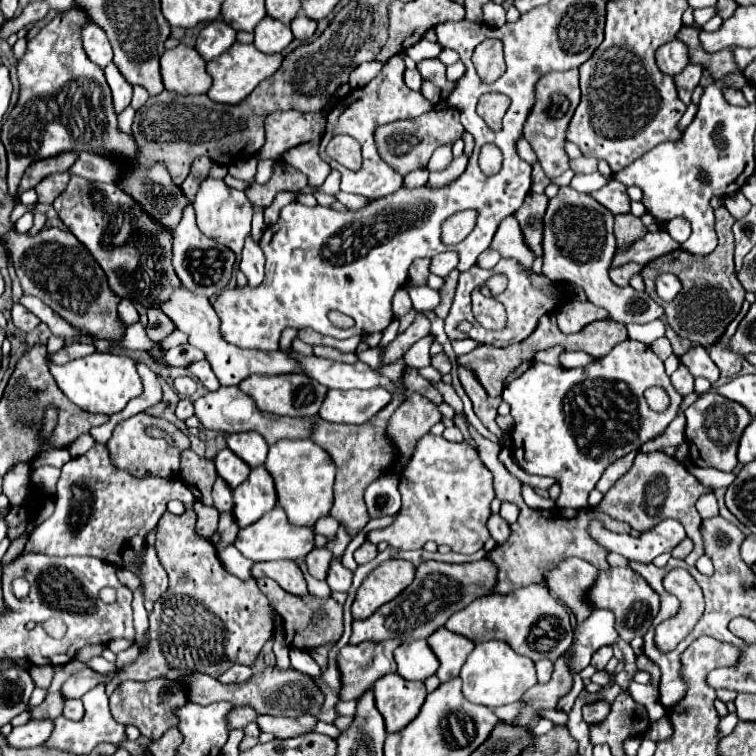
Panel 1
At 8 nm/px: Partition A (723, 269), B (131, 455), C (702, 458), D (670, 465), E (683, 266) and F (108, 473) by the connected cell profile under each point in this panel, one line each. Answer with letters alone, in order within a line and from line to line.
A E
B
C
D
F

